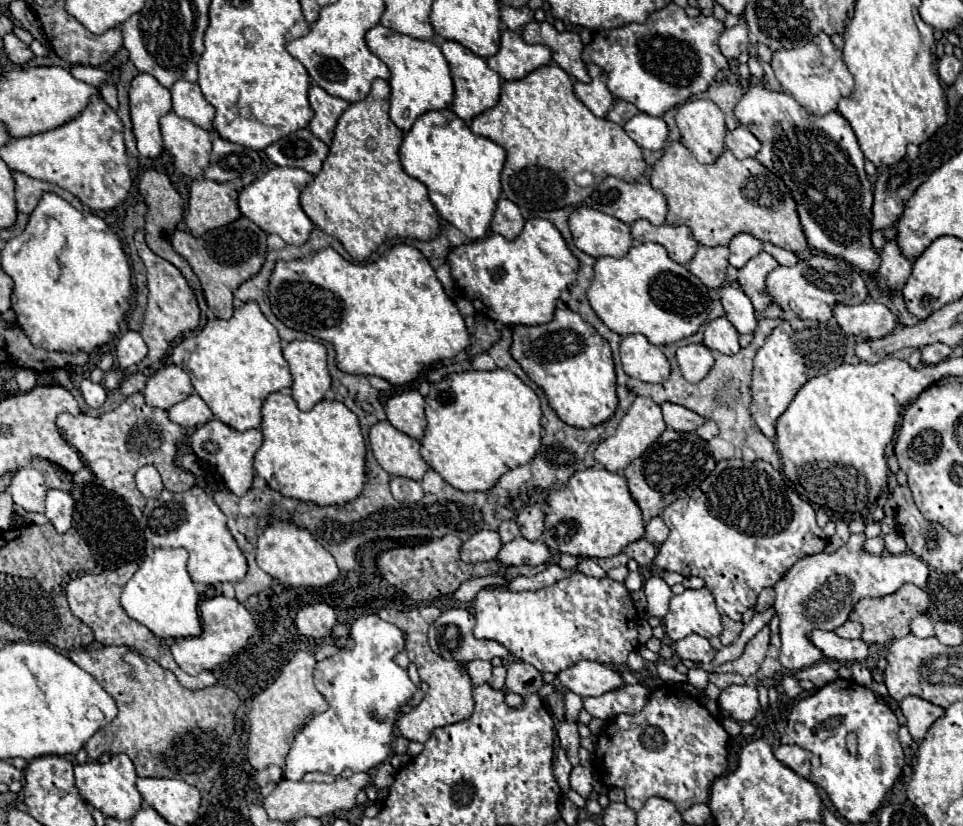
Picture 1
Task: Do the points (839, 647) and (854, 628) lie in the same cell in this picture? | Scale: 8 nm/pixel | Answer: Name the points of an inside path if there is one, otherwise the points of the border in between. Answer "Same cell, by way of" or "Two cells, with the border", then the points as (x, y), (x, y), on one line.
Two cells, with the border (835, 631), (835, 633), (838, 636), (840, 636), (840, 638), (847, 638), (850, 640), (861, 638)

